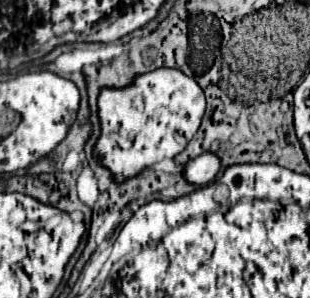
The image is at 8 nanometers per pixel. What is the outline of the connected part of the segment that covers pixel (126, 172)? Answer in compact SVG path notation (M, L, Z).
M157 69L139 75L129 87L103 89L99 95L101 137L95 147L95 157L113 171L117 181L125 181L145 169L145 165L181 153L195 137L203 113L203 89L179 69Z

